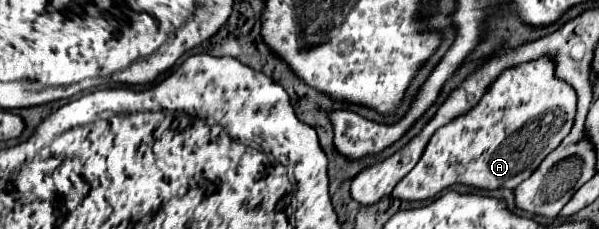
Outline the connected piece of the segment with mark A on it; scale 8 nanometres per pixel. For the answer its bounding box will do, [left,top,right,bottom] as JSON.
[394,56,576,200]

